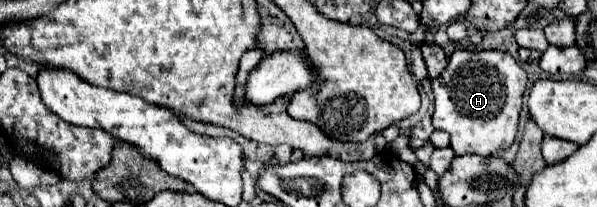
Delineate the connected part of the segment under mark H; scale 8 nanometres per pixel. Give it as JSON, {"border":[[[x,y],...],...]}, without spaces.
{"border":[[[456,50],[450,56],[440,80],[436,78],[432,82],[432,92],[436,96],[432,124],[436,130],[450,134],[450,148],[454,150],[454,156],[490,156],[514,142],[526,82],[526,72],[506,52]]]}

